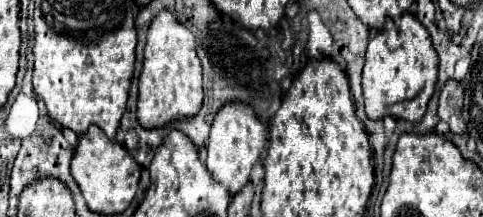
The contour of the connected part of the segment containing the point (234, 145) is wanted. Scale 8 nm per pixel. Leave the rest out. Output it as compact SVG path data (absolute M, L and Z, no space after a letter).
M228 104L216 114L212 122L210 140L206 144L208 172L212 174L214 180L226 184L234 196L250 182L250 172L262 160L266 146L268 146L268 128L256 118L254 110L244 104Z

